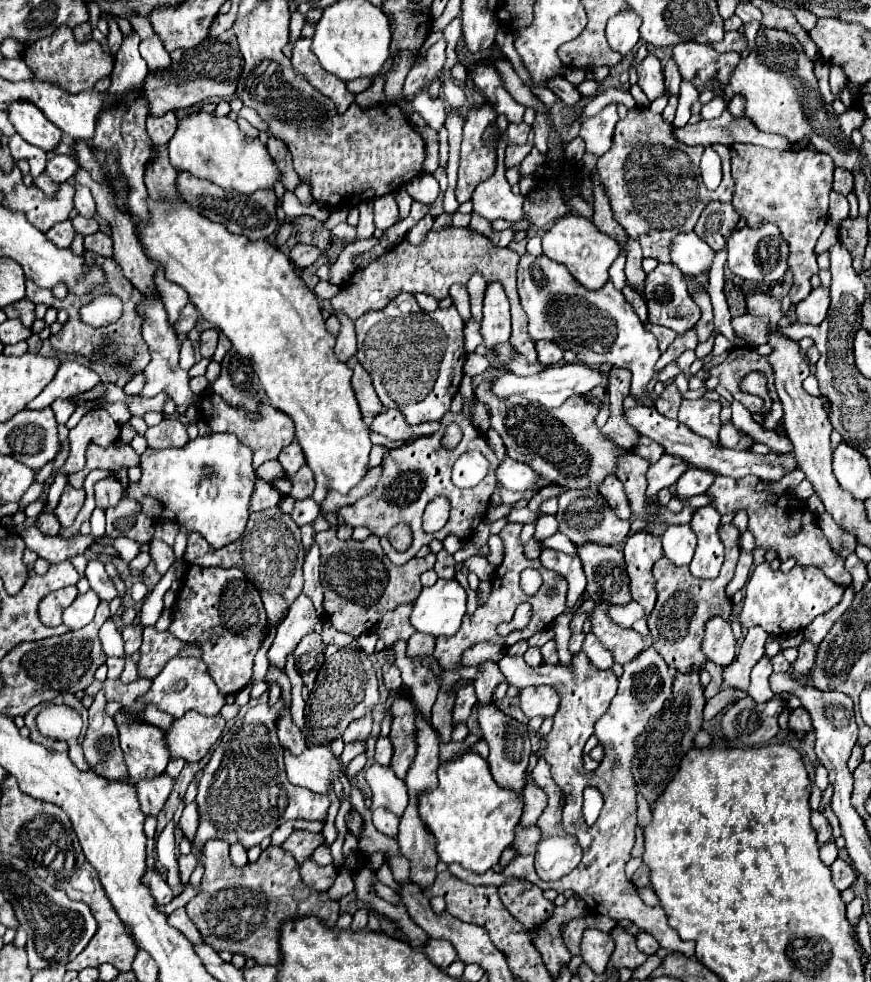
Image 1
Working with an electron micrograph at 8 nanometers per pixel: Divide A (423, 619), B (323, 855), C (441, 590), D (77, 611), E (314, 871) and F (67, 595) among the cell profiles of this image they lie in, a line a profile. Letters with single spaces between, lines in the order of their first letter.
A C
B
D
E
F

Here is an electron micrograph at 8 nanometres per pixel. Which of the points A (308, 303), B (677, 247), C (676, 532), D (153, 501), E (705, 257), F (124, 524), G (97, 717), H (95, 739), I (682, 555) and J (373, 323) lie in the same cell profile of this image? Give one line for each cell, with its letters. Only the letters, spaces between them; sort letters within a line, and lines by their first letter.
A
B E
C I
D
F
G H
J

